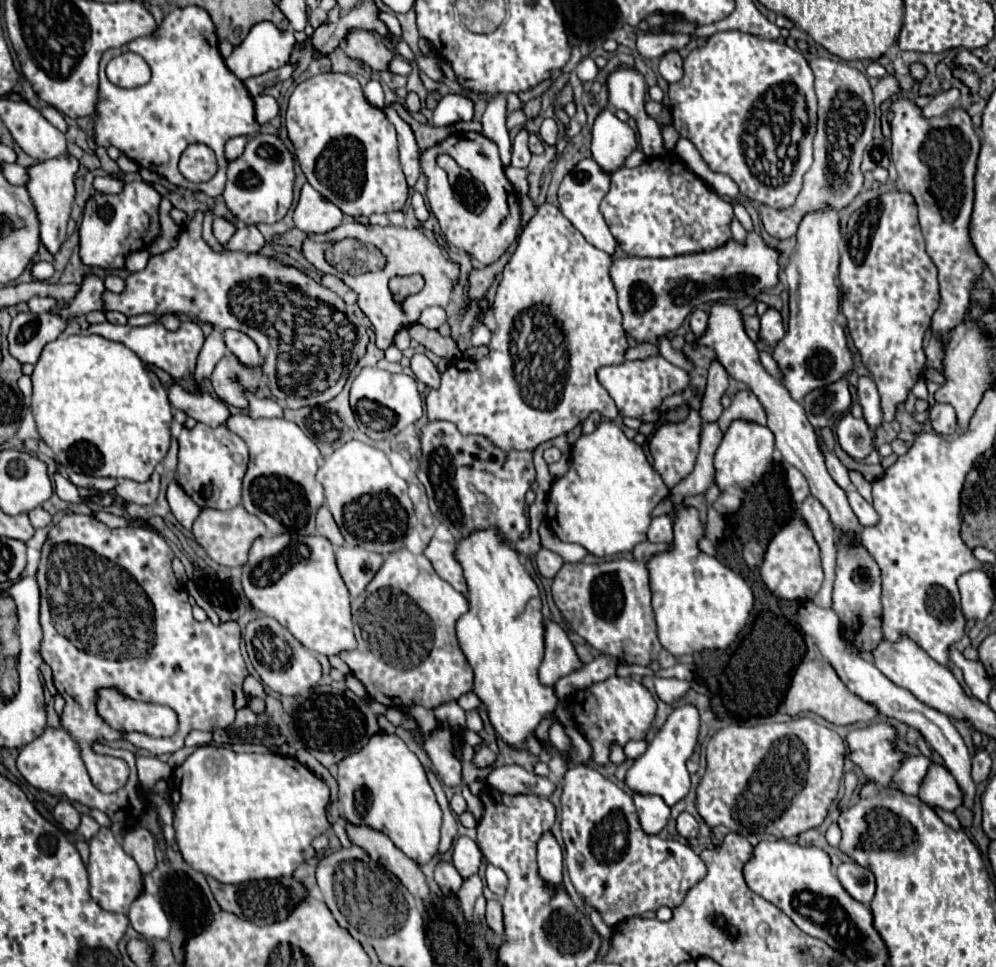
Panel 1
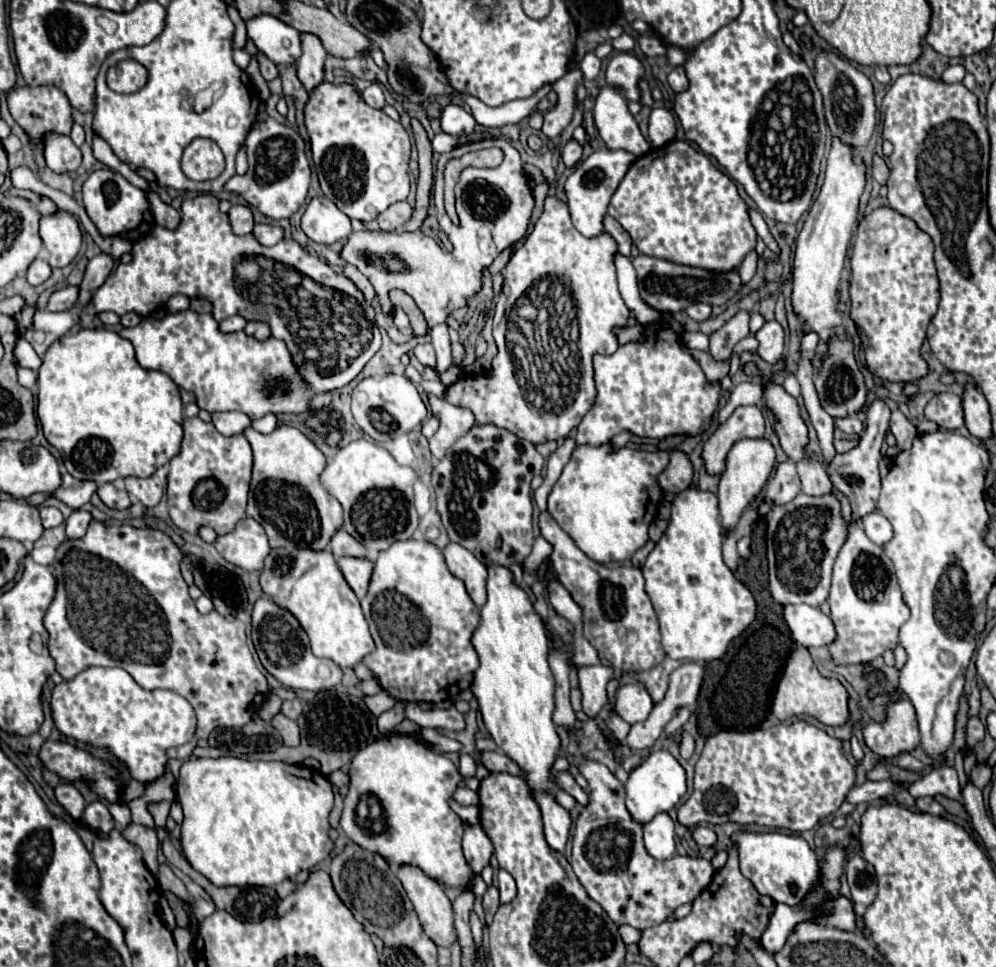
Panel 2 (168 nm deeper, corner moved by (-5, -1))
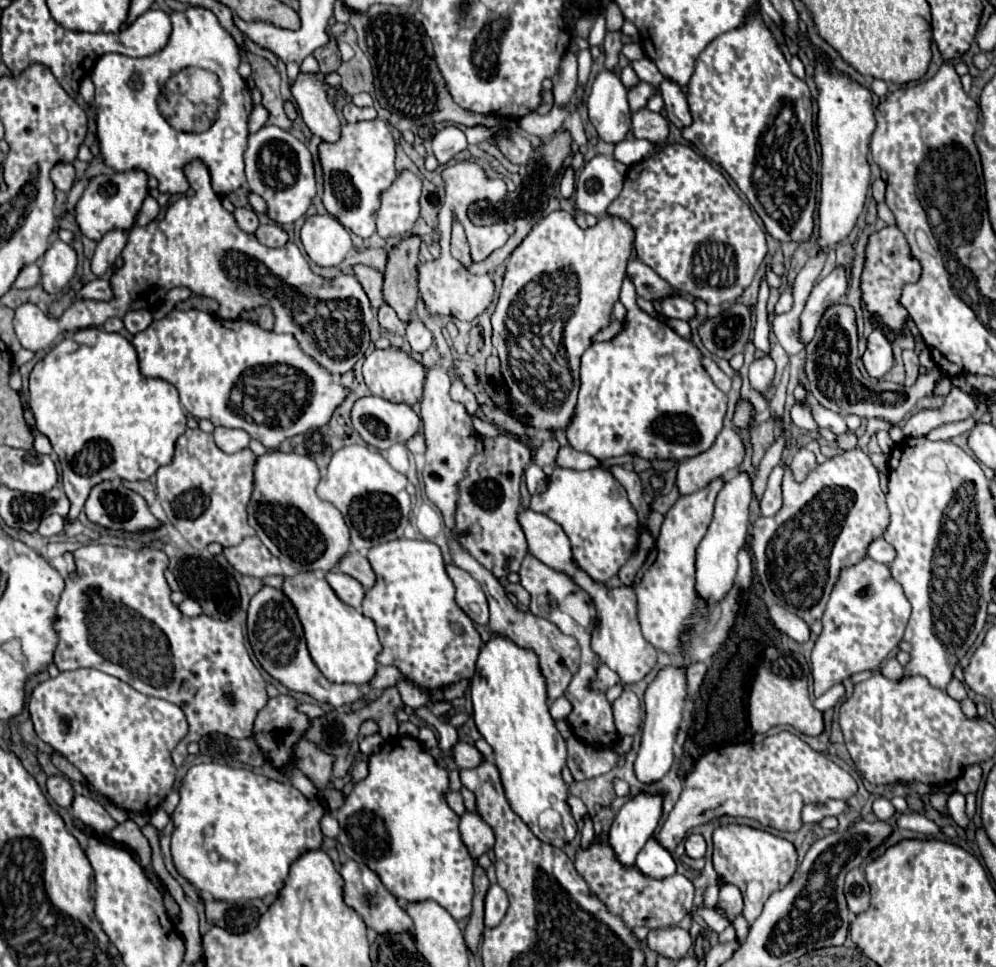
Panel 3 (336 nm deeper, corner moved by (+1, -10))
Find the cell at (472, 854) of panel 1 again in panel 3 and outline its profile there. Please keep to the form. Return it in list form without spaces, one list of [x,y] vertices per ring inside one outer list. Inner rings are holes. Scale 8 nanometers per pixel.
[[[466,811],[460,817],[460,833],[474,859],[478,859],[482,853],[488,853],[494,847],[494,831],[488,823],[484,823],[478,811]]]

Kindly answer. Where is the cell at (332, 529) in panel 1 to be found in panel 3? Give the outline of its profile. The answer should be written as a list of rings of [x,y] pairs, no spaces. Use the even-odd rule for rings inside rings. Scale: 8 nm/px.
[[[348,553],[342,557],[338,569],[350,577],[354,577],[356,581],[360,581],[364,585],[364,589],[370,589],[376,583],[376,575],[368,563],[366,557],[358,555],[358,553]]]

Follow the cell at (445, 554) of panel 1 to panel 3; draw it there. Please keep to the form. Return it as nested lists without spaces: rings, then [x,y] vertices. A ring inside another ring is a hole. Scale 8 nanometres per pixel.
[[[448,565],[446,567],[448,575],[452,577],[454,585],[456,585],[456,603],[458,607],[478,625],[488,625],[488,601],[486,595],[480,587],[480,583],[470,575],[464,573],[464,569],[456,567],[456,565]]]

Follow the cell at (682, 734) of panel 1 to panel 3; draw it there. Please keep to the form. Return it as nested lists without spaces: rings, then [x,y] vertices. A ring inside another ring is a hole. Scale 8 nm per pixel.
[[[640,793],[632,797],[614,817],[608,843],[620,865],[632,867],[636,855],[654,835],[662,815],[662,797]]]

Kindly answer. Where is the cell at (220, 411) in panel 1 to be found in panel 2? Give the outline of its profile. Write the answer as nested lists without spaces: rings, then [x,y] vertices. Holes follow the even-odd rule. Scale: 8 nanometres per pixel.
[[[212,412],[212,424],[220,434],[234,436],[250,426],[250,418],[244,412]]]

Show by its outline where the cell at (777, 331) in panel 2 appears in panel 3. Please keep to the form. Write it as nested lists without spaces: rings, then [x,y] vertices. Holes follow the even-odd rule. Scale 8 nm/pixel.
[[[764,357],[764,359],[756,359],[750,365],[750,385],[760,393],[760,395],[768,395],[772,389],[772,381],[774,381],[774,361],[772,357]]]

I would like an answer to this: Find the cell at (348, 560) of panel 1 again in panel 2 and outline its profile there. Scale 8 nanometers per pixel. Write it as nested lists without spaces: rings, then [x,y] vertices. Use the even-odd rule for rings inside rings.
[[[344,556],[344,558],[338,558],[338,566],[340,566],[346,582],[354,590],[354,594],[362,600],[366,596],[366,592],[368,592],[368,584],[370,584],[370,578],[372,578],[374,562],[370,558]]]

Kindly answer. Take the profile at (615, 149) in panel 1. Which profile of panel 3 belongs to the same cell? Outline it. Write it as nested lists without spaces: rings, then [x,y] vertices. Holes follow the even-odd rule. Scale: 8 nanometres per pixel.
[[[602,69],[598,73],[586,105],[602,141],[620,143],[626,139],[630,131],[630,109],[618,69]]]

